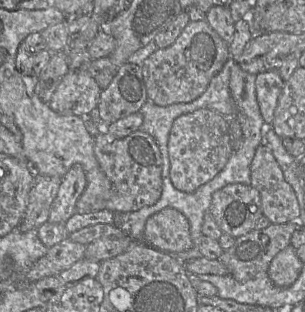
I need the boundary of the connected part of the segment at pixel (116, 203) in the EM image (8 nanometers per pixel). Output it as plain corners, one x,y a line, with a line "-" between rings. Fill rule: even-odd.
108,127
94,137
95,157
113,186
113,196
105,203
105,209
114,213
130,213
140,210
143,207
155,204
162,194
162,158
159,147
154,138
146,132
138,130
130,135
117,139
109,132

